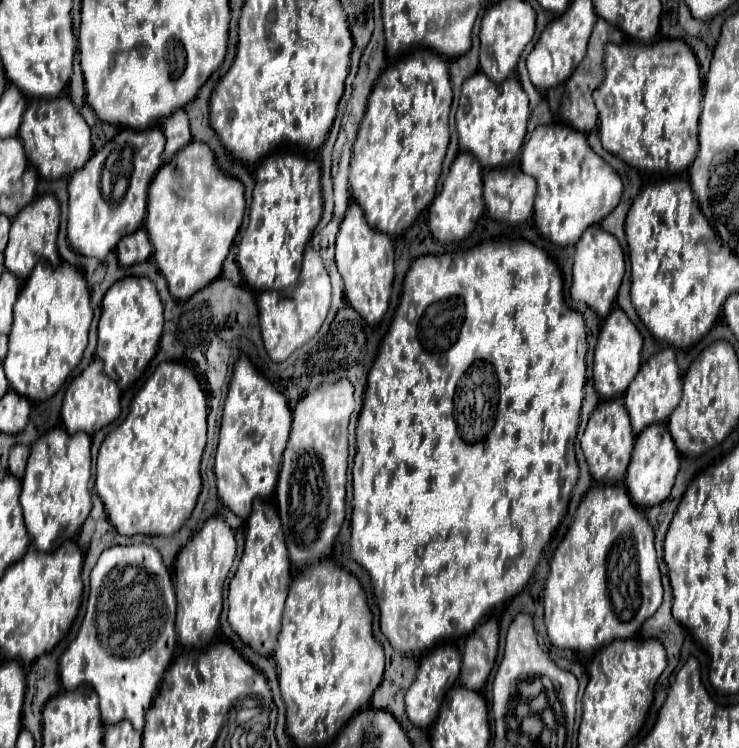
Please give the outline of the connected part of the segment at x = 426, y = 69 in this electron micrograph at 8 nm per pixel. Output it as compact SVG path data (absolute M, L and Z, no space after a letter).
M418 50L412 58L388 66L368 100L352 150L350 190L372 228L398 238L436 196L436 182L448 148L452 86L440 54Z

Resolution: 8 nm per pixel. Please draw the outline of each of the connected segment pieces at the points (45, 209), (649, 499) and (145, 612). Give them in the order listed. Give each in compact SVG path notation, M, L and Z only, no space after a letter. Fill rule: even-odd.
M44 194L44 196L36 198L32 204L28 204L28 208L20 210L16 214L16 218L12 220L10 242L4 252L6 270L10 274L14 274L20 282L24 282L24 280L28 280L28 276L32 274L34 266L40 260L48 260L52 264L52 268L58 268L62 264L62 260L58 256L58 248L56 248L58 224L60 224L60 208L58 208L58 200L52 194Z
M652 424L642 434L638 434L636 448L632 452L632 464L628 466L628 476L626 476L626 488L636 508L644 510L664 502L674 486L678 466L680 466L680 456L676 452L676 444L672 444L672 436L668 436L666 424Z
M148 544L106 548L90 574L90 598L80 632L60 658L62 686L66 690L74 690L80 684L92 684L100 698L100 712L106 724L118 724L120 720L128 720L138 732L142 732L144 716L156 698L158 684L176 648L174 620L174 584L168 568L162 562L160 552Z

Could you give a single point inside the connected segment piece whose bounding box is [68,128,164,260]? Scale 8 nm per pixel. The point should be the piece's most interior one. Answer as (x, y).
(95, 226)

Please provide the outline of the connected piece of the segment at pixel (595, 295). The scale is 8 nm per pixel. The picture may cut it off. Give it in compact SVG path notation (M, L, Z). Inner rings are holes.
M600 226L588 228L576 244L576 256L574 256L574 268L572 268L572 286L570 286L572 300L584 302L600 318L606 318L616 304L616 292L620 288L622 276L624 276L624 252L622 252L616 236L604 232Z

